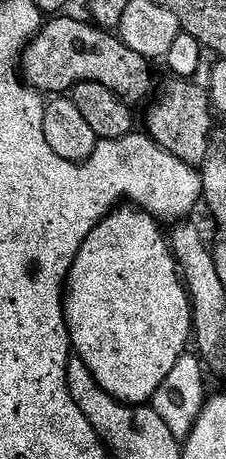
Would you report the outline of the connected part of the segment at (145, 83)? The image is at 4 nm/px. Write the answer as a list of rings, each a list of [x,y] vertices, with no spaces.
[[[55,16],[44,21],[42,30],[36,34],[35,39],[24,50],[21,59],[21,74],[27,85],[44,96],[63,96],[78,82],[96,82],[109,88],[109,92],[122,98],[132,108],[138,107],[138,102],[146,103],[152,97],[156,86],[155,74],[151,71],[152,63],[149,59],[141,56],[141,52],[133,52],[133,48],[129,48],[129,44],[122,42],[118,33],[102,30],[100,26],[87,20],[82,22],[79,18],[63,17],[67,16]]]

